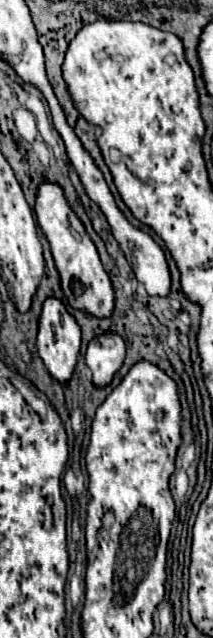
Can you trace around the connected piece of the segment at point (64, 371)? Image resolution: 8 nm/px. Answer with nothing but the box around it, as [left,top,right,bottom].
[37,298,81,384]

